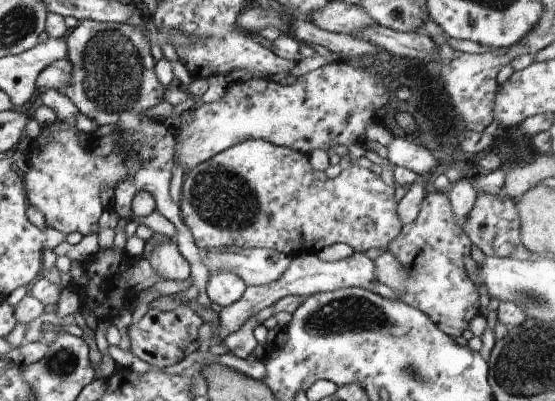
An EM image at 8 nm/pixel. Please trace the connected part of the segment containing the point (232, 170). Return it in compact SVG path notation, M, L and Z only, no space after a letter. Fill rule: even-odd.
M250 139L186 172L178 203L199 253L220 248L270 249L293 258L317 255L336 243L348 244L354 253L388 246L403 227L397 217L394 191L372 171L357 165L342 171L335 179L328 179L324 172L312 168L307 154L262 139Z

